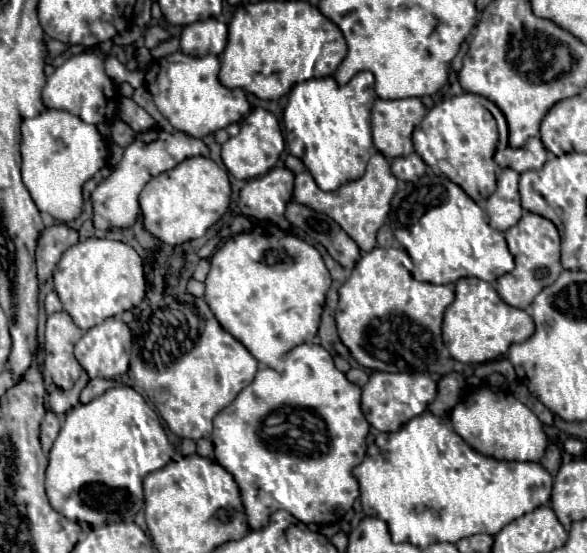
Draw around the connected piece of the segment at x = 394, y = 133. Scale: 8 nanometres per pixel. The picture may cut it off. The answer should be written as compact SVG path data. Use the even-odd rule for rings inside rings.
M378 98L372 108L372 136L376 150L382 152L386 158L412 154L412 130L422 118L424 104L420 98Z

